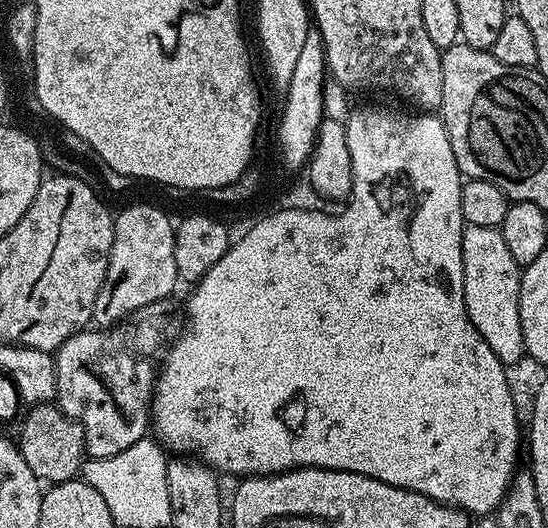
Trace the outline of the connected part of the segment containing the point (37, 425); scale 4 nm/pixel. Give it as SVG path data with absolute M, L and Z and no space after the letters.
M54 403L32 405L26 412L17 439L26 465L40 481L49 484L74 479L80 473L86 455L84 428L64 415Z

